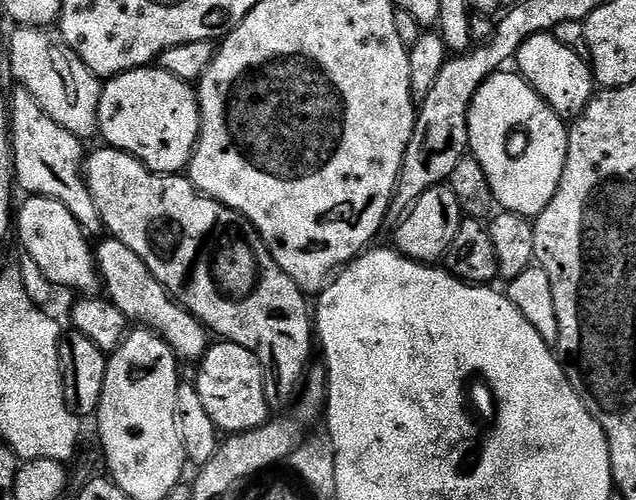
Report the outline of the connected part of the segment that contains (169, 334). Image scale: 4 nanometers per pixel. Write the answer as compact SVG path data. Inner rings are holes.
M114 238L106 239L94 249L95 263L98 264L98 273L102 277L106 299L117 306L117 310L121 310L128 321L157 333L174 350L180 361L202 360L209 347L209 333L201 321L196 316L190 316L171 299L171 295L159 285L157 278L153 278L149 266L145 266L145 262L141 262L141 258L137 258L137 254L133 254L133 250L125 246L125 242Z

